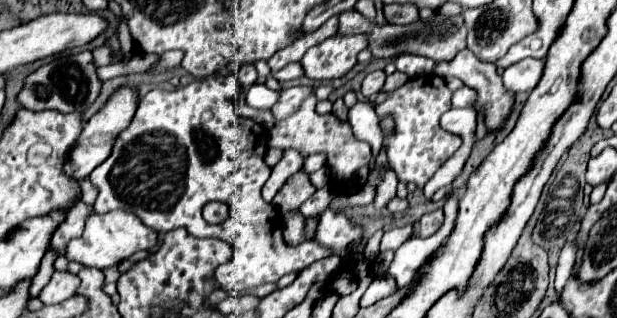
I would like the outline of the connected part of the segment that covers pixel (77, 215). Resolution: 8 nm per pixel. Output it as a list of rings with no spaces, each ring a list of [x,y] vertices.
[[[77,203],[75,207],[69,209],[67,213],[67,219],[57,227],[57,231],[53,233],[53,239],[51,239],[51,249],[57,249],[63,253],[65,245],[69,239],[81,235],[83,231],[83,225],[85,225],[85,219],[89,217],[89,213],[93,211],[93,207],[85,205],[85,203]]]

